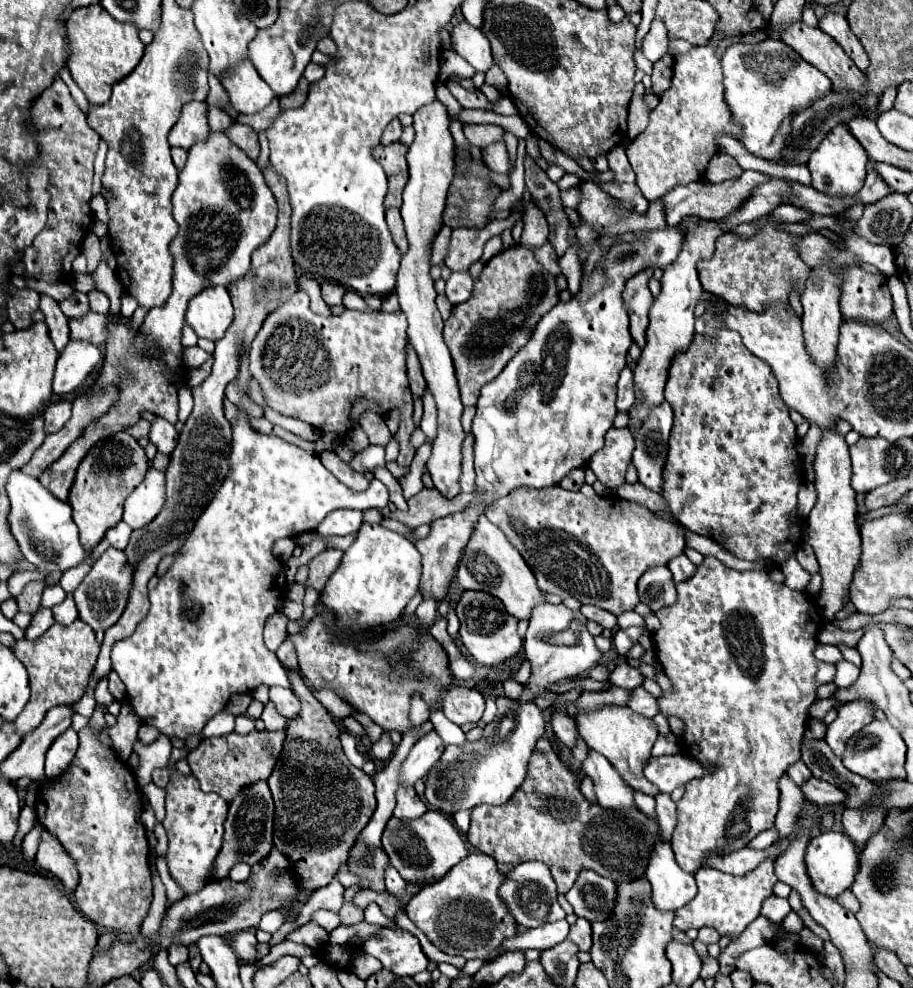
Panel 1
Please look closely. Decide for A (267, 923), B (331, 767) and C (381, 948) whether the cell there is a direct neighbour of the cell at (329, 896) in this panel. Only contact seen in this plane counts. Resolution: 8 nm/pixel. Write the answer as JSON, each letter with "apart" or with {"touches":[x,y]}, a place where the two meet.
{"A":{"touches":[281,927]},"B":{"touches":[323,886]},"C":"apart"}

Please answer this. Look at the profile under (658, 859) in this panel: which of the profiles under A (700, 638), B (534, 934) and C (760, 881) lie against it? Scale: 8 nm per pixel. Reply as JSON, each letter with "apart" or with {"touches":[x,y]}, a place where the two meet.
{"A":{"touches":[677,861]},"B":"apart","C":{"touches":[695,894]}}

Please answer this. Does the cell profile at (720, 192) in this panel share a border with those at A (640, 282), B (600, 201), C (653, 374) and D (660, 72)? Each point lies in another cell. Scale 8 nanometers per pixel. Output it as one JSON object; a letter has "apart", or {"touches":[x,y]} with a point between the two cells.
{"A":"apart","B":{"touches":[663,211]},"C":{"touches":[698,218]},"D":"apart"}

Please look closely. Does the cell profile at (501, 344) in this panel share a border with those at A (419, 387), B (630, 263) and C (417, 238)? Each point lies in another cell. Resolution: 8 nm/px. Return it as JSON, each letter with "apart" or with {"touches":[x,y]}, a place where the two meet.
{"A":"apart","B":{"touches":[514,355]},"C":{"touches":[453,365]}}

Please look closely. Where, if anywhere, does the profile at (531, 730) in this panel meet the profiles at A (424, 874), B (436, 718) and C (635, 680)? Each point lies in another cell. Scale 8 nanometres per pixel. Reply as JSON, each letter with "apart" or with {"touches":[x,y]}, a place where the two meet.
{"A":{"touches":[443,812]},"B":{"touches":[457,745]},"C":"apart"}

